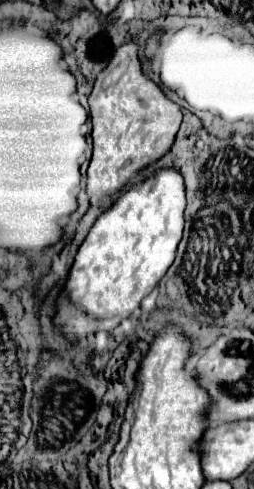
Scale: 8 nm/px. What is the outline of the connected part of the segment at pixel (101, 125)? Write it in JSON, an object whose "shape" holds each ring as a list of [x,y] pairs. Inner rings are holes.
{"shape":[[[124,43],[110,63],[98,73],[88,97],[94,151],[88,165],[88,197],[110,197],[118,193],[138,171],[164,157],[180,129],[182,111],[158,85],[142,75],[140,47]]]}

